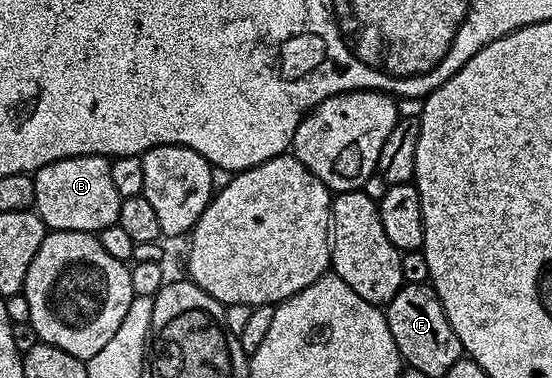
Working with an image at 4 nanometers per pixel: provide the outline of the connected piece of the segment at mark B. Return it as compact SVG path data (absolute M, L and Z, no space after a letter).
M77 155L44 165L33 172L36 197L33 210L50 231L89 231L97 233L113 227L120 217L122 198L112 182L111 160L104 155Z

